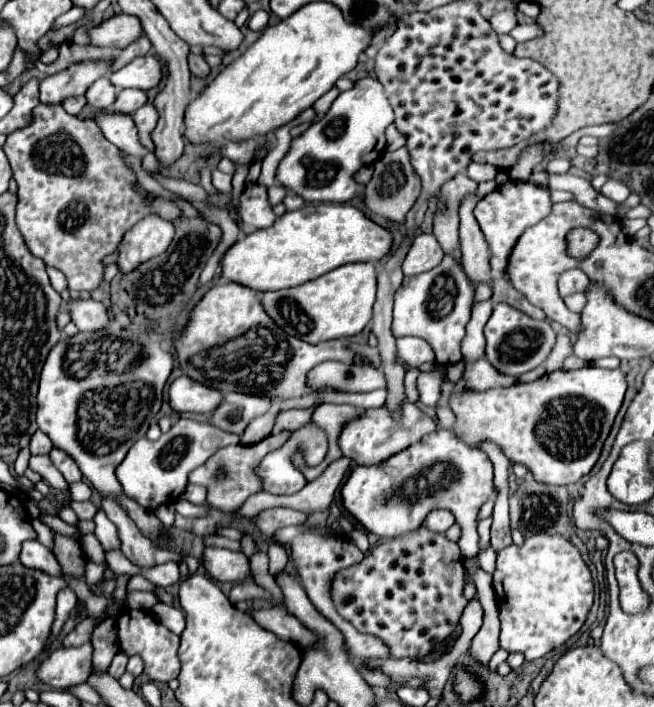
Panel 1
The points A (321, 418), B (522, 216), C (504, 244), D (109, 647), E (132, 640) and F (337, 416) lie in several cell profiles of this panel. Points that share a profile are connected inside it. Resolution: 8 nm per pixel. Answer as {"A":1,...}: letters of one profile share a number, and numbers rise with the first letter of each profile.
{"A":1,"B":2,"C":2,"D":3,"E":4,"F":1}

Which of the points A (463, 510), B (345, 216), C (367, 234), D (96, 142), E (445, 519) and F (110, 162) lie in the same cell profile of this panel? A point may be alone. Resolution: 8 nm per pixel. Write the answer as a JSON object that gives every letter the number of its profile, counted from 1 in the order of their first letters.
{"A":1,"B":2,"C":2,"D":3,"E":4,"F":3}

